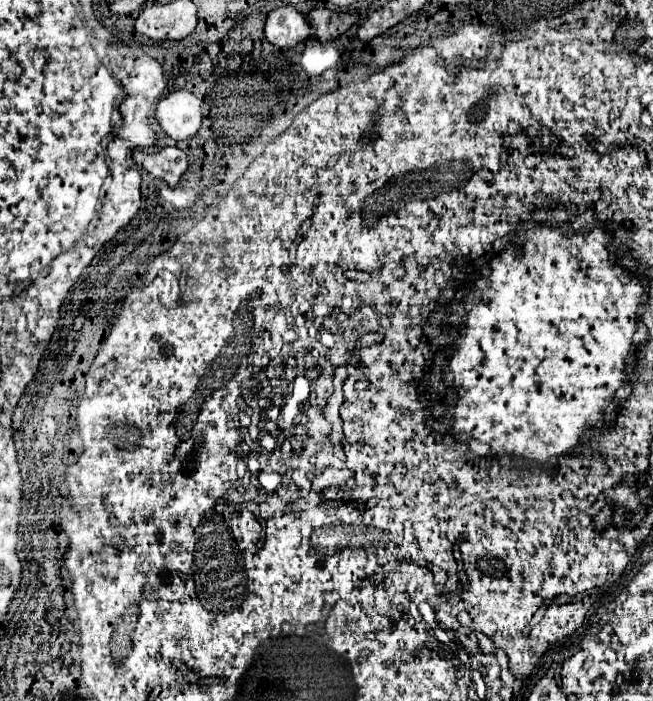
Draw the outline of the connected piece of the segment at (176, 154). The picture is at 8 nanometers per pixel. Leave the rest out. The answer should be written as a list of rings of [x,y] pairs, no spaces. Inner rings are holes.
[[[165,147],[157,153],[147,153],[141,161],[141,167],[145,167],[153,177],[159,177],[175,187],[181,175],[187,171],[189,159],[179,147]]]

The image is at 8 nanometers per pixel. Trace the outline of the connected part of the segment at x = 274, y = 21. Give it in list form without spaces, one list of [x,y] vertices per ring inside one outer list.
[[[293,5],[277,7],[267,15],[265,37],[277,47],[293,47],[313,33],[307,17]]]

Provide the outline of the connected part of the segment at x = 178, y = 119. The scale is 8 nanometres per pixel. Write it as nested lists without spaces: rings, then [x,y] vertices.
[[[173,91],[157,105],[157,121],[161,129],[175,141],[185,141],[193,137],[203,121],[201,99],[187,91]]]

